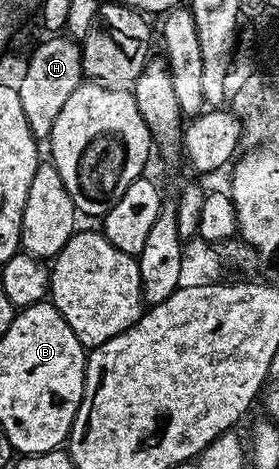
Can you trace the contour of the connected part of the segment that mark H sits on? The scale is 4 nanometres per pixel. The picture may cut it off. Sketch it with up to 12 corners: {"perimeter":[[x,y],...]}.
{"perimeter":[[47,36],[17,81],[37,140],[83,81],[83,52]]}

